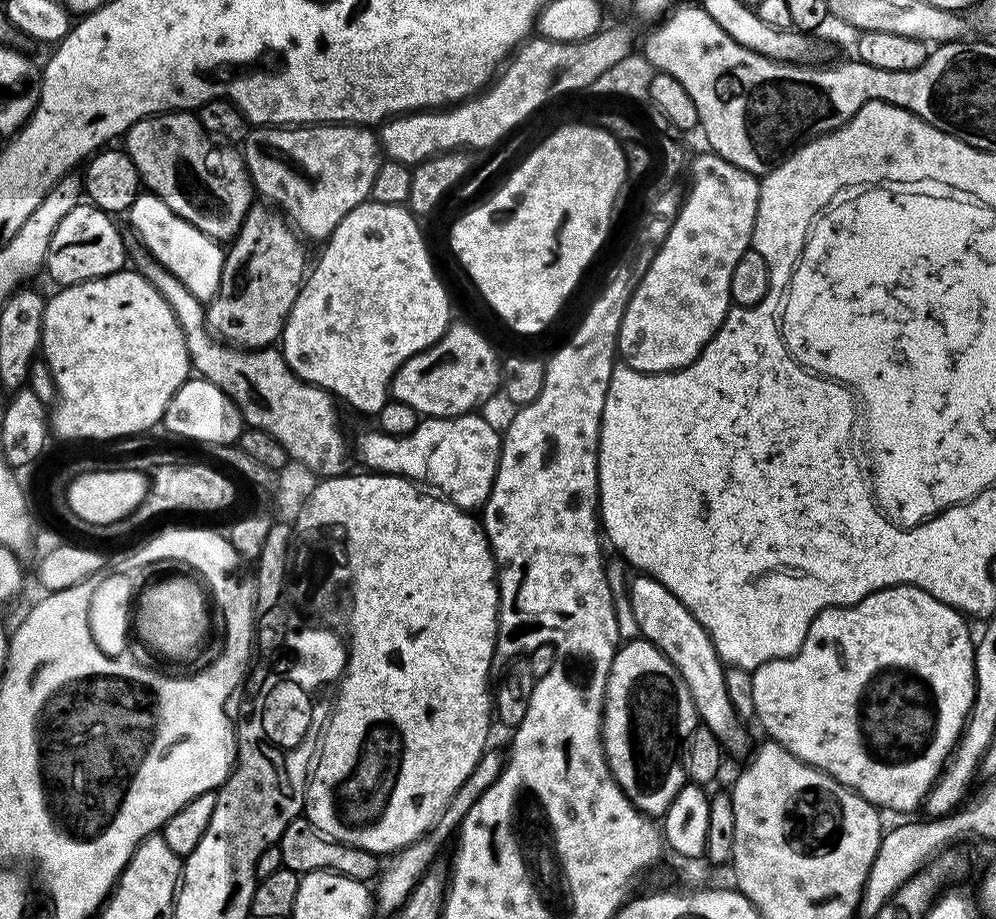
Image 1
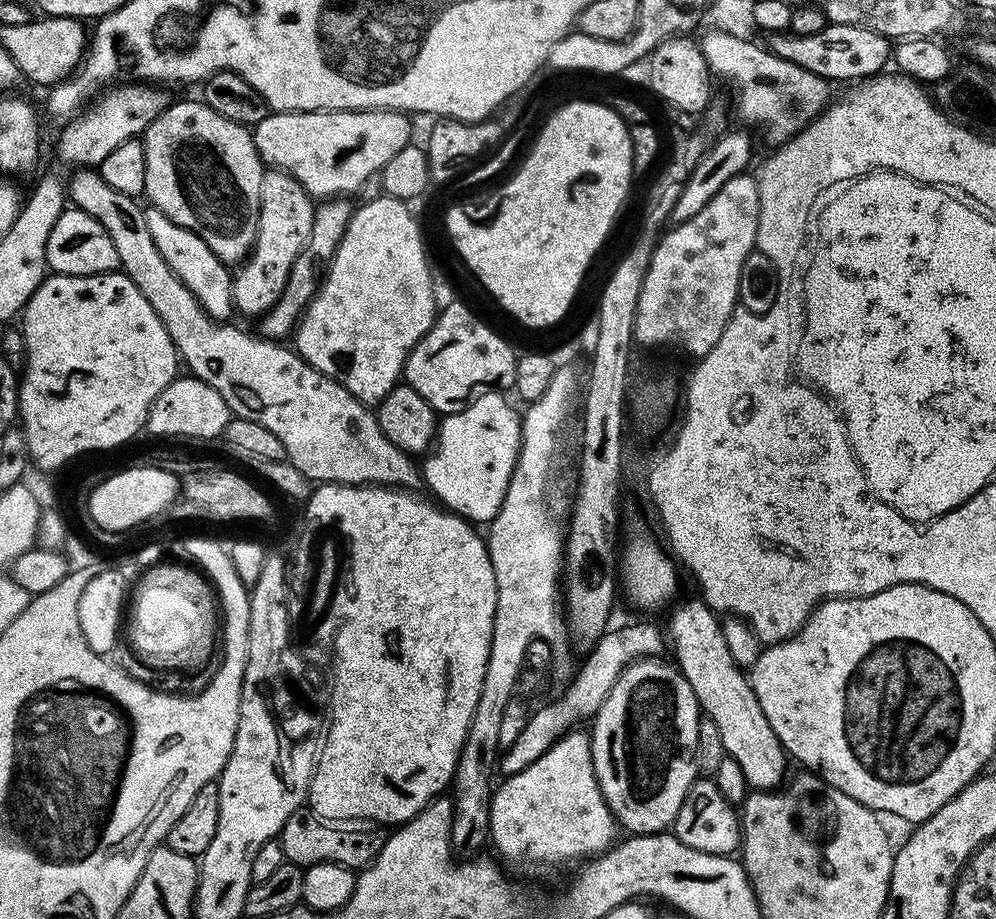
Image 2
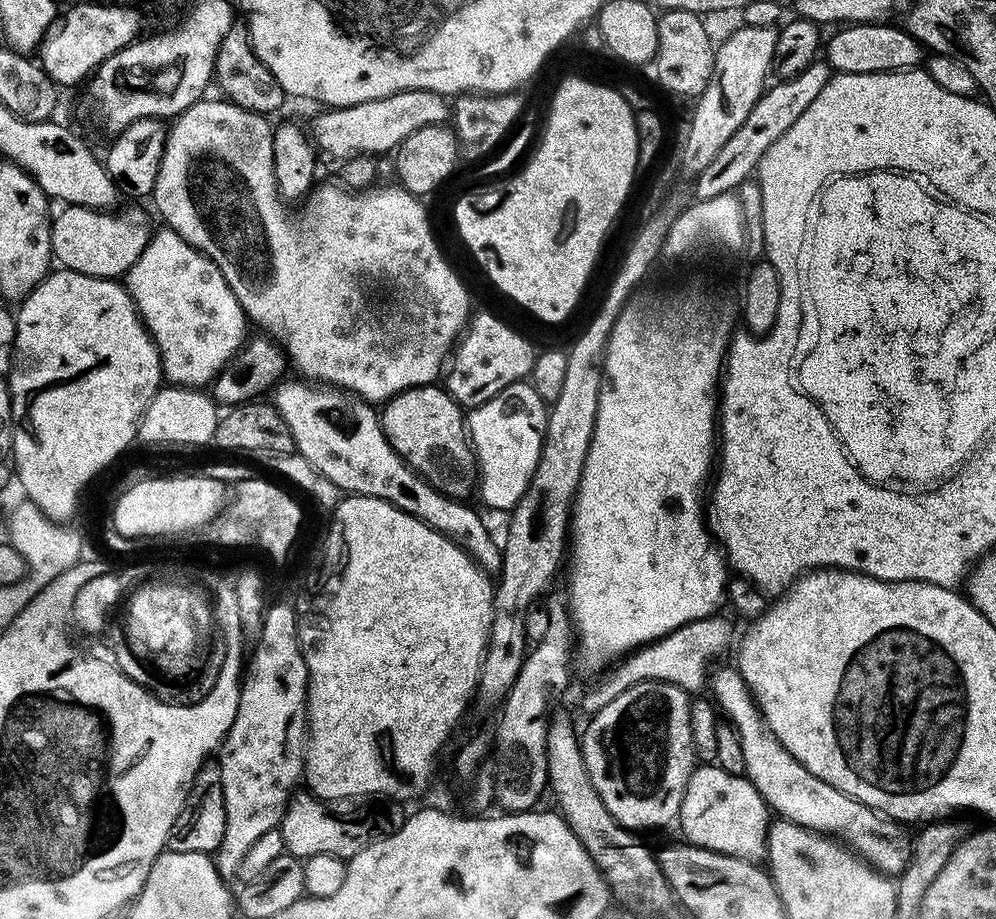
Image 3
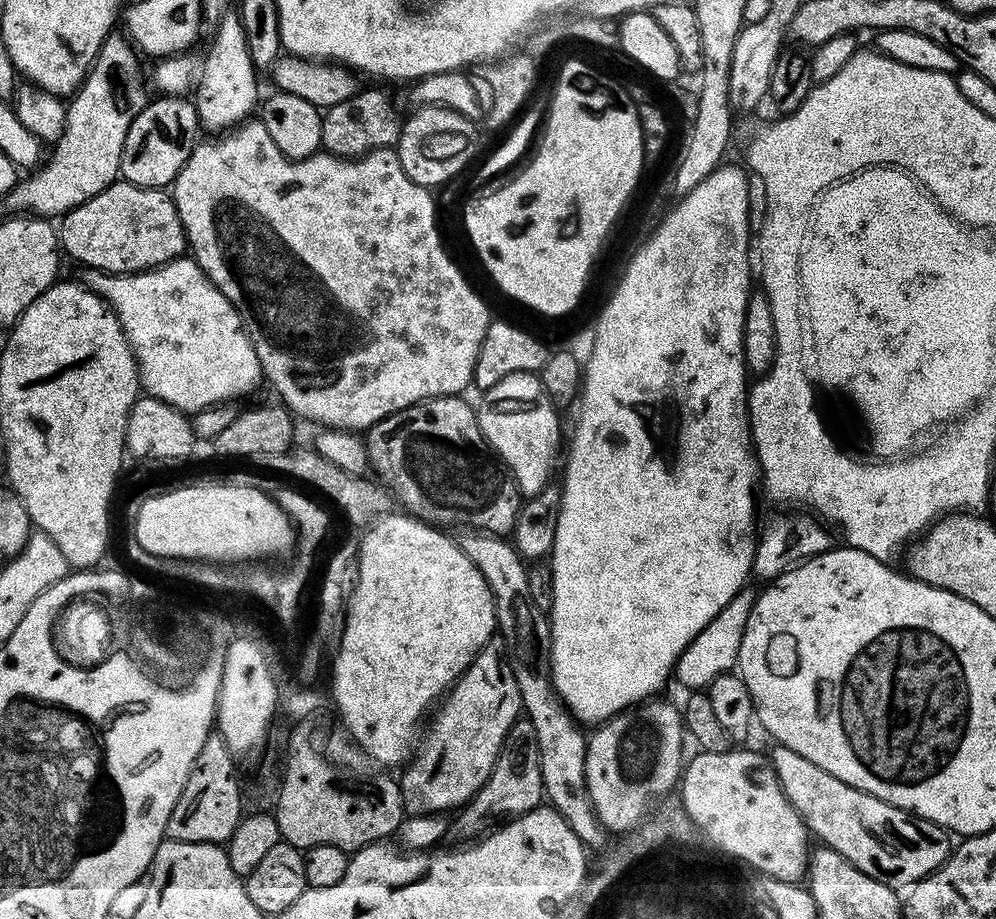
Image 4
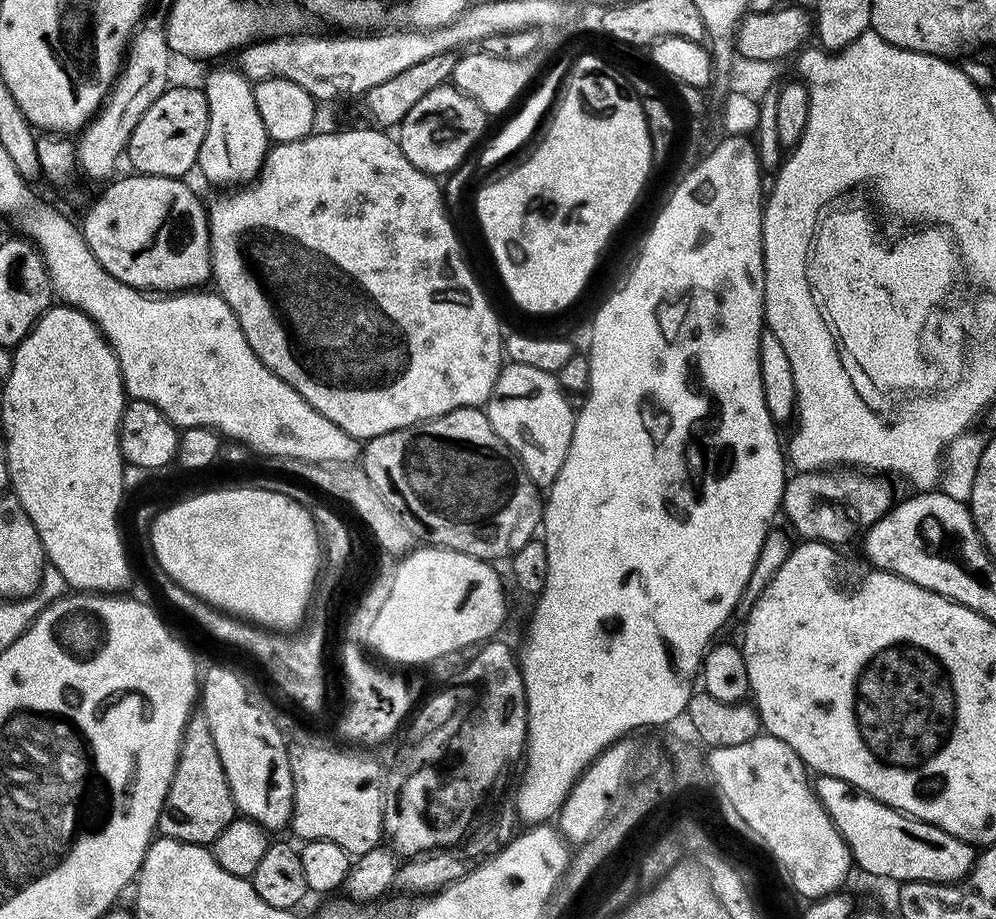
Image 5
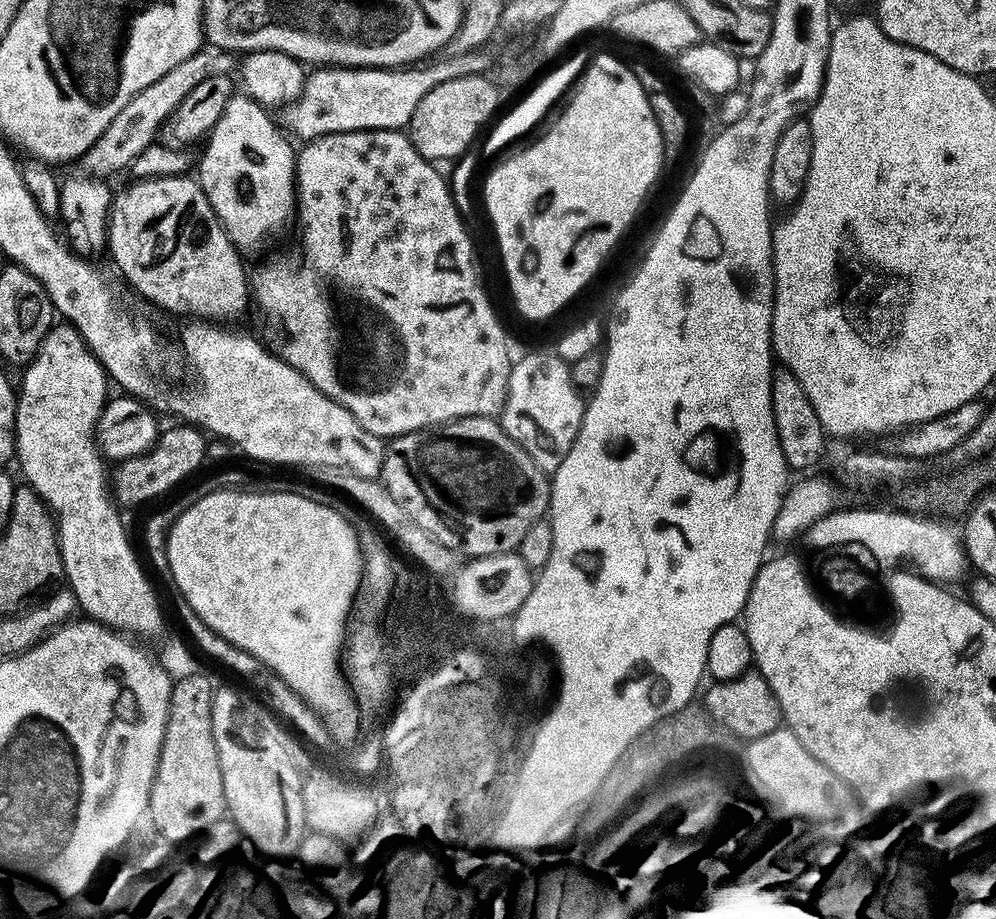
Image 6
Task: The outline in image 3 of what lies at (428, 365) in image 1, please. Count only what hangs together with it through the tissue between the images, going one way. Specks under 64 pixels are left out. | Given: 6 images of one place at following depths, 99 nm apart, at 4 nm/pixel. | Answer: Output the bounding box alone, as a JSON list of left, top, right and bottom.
[444,316,535,410]

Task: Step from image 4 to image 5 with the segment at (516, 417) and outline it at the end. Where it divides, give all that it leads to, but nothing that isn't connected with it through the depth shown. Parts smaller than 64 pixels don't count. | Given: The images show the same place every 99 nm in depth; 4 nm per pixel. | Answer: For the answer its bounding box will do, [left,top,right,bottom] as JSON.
[486,362,576,490]

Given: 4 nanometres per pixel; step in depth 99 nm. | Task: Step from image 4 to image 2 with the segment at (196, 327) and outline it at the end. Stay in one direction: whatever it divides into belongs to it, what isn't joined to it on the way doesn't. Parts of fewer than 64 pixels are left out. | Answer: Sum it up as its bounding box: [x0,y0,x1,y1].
[144,207,234,321]

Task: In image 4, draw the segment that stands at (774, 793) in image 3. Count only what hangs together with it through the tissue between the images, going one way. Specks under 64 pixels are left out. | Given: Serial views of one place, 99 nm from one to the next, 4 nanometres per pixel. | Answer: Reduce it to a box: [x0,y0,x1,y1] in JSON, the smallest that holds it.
[770,747,954,890]

